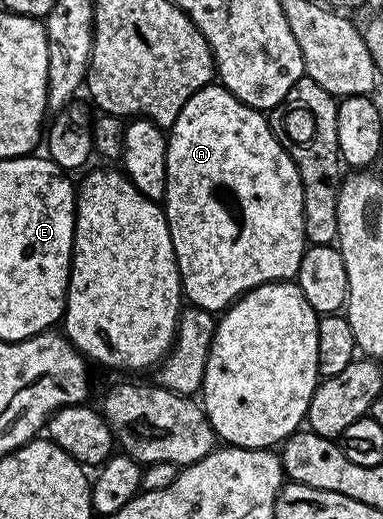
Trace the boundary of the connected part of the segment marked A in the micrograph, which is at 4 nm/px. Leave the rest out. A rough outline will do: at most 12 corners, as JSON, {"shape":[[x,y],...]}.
{"shape":[[181,107],[161,202],[216,315],[299,272],[303,188],[260,110]]}

